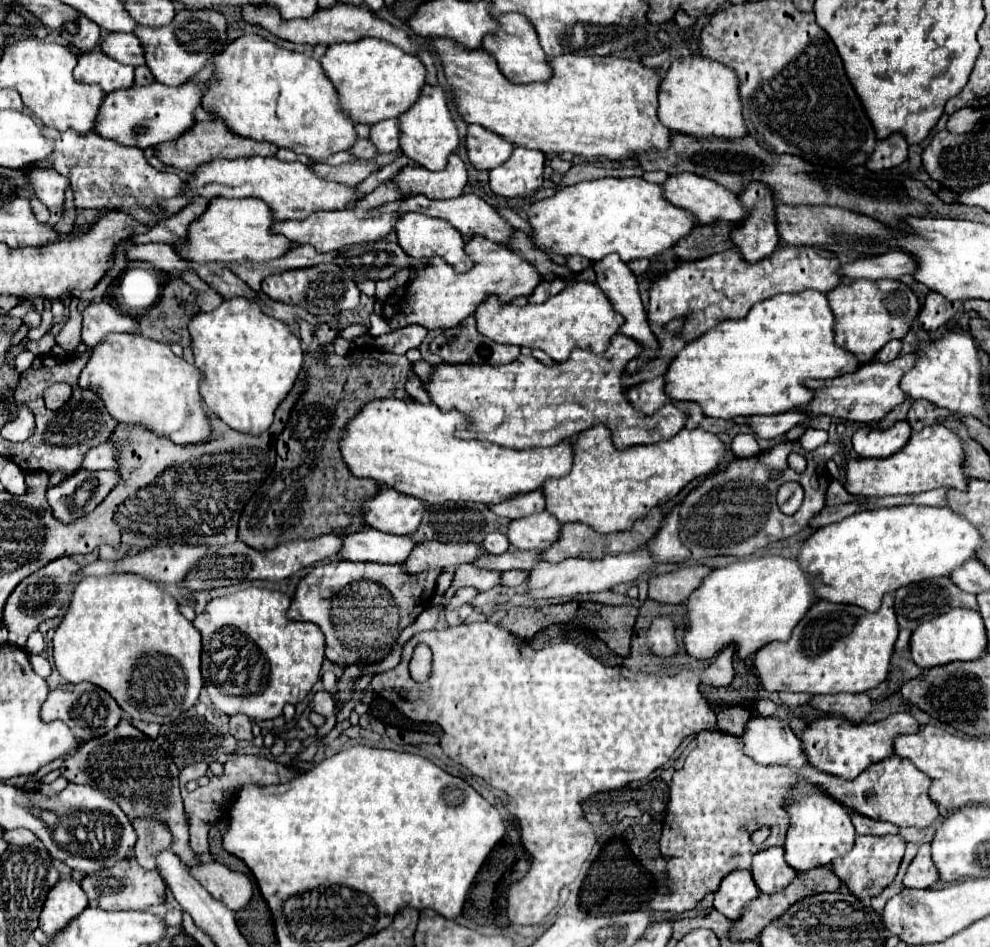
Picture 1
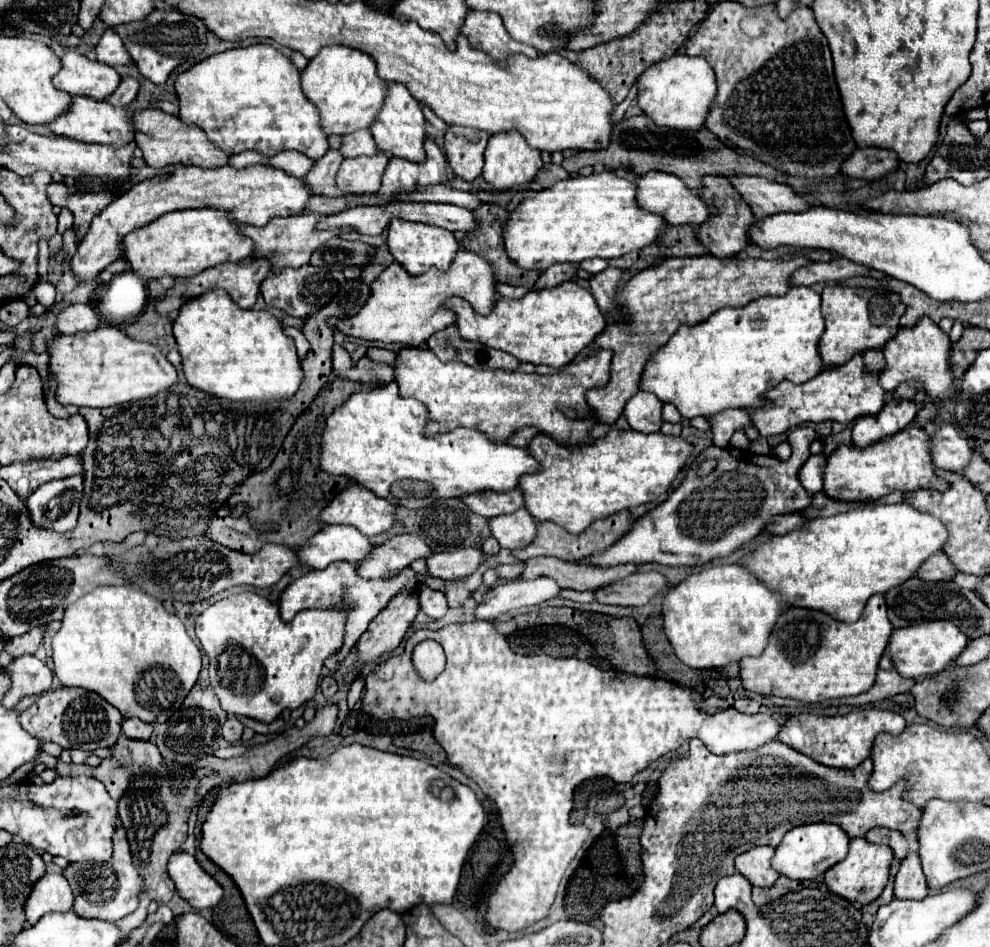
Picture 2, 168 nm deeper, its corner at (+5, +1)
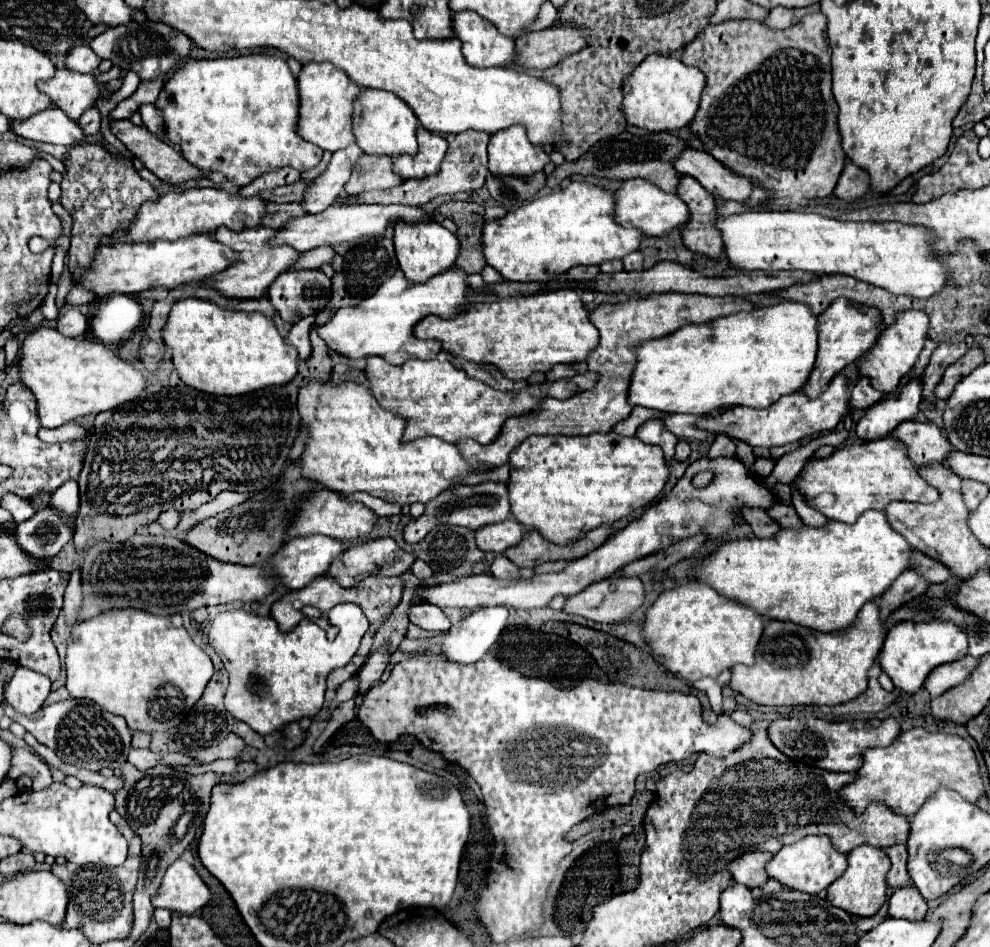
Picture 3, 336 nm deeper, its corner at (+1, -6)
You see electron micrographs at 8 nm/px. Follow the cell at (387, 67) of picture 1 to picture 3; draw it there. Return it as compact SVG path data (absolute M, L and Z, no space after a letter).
M313 62L301 68L299 84L299 132L323 150L335 152L355 142L353 134L353 102L361 96L363 88L355 84L341 68L329 62Z

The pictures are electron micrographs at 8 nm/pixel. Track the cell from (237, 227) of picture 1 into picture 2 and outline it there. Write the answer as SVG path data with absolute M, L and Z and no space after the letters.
M189 209L173 211L151 225L145 225L123 237L123 257L127 269L145 277L159 279L163 275L171 277L193 277L203 269L221 263L237 263L253 253L253 241L237 233L237 223L229 221L223 209Z

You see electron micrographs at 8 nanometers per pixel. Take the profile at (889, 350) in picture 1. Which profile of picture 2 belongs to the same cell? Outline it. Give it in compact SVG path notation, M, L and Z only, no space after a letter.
M879 349L865 351L863 361L865 361L865 369L869 369L869 373L879 373L885 367L885 359L883 359L883 353Z

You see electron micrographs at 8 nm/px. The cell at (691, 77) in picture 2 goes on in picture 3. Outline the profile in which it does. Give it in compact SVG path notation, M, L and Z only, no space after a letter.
M647 56L639 64L637 72L625 82L625 118L629 124L659 132L659 130L679 130L689 126L695 112L699 110L701 94L705 88L705 76L695 66L685 66L675 56Z

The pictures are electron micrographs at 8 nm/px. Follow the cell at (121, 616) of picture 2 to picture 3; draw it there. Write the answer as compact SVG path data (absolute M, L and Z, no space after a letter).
M121 608L101 612L99 616L77 622L71 628L71 638L65 656L65 672L67 692L73 698L93 700L101 708L123 716L127 720L129 730L141 730L151 734L175 728L185 718L185 714L201 698L207 682L213 676L213 662L191 640L187 630L175 628L169 618L137 608Z

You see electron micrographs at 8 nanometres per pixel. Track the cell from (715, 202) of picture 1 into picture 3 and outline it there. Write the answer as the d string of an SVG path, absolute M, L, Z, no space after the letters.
M633 178L623 182L617 190L617 222L627 228L641 228L647 236L663 236L689 222L689 208L677 194L663 192L659 186L645 178Z

